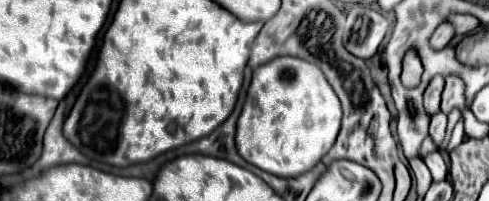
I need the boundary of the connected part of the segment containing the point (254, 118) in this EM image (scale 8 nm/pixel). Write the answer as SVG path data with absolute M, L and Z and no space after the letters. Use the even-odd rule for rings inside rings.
M280 56L254 70L236 124L236 150L244 160L274 176L296 178L314 168L340 130L340 100L316 64Z

